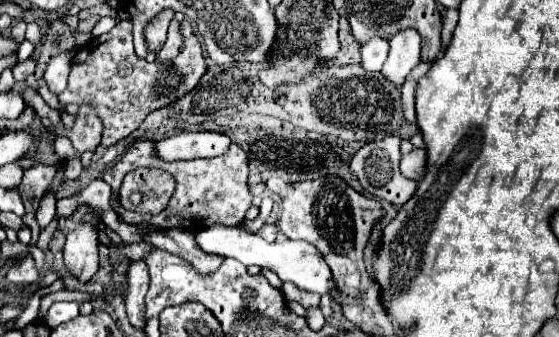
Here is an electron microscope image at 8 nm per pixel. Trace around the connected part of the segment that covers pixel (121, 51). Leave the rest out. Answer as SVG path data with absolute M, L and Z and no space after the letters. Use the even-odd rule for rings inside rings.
M186 19L180 23L180 32L186 39L186 47L176 57L176 63L148 63L144 59L138 59L132 49L132 23L118 21L110 33L94 37L76 51L68 87L60 93L60 103L92 103L104 123L102 145L114 145L116 141L130 135L136 127L140 127L148 113L174 103L178 97L194 89L204 75L206 61L202 57L202 47L198 37L194 35L192 25Z

